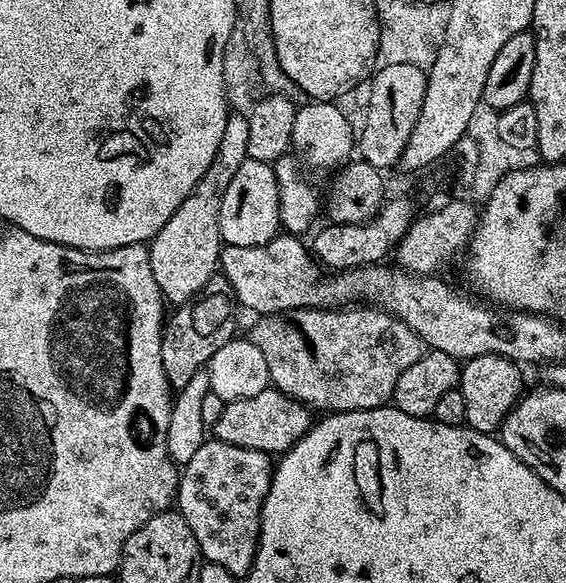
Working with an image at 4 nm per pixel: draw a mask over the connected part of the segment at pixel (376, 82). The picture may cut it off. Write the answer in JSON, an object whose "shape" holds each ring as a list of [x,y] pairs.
{"shape":[[[381,65],[373,73],[369,81],[370,105],[366,108],[366,121],[360,124],[360,135],[356,140],[356,148],[361,159],[367,160],[372,167],[379,170],[394,168],[408,146],[408,138],[412,138],[412,130],[416,130],[416,122],[420,118],[420,106],[424,106],[426,93],[427,69],[420,66],[388,66]]]}

